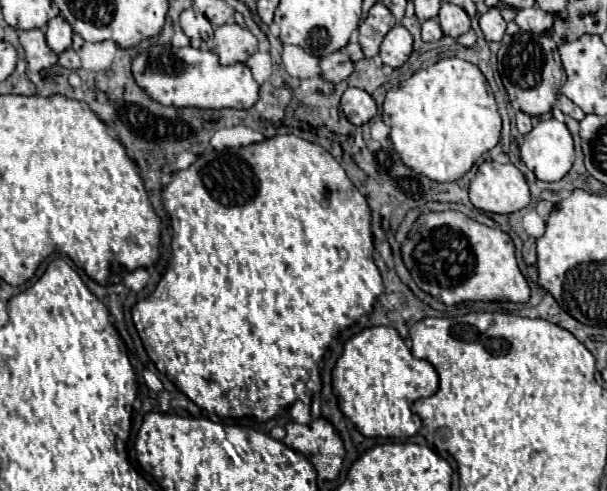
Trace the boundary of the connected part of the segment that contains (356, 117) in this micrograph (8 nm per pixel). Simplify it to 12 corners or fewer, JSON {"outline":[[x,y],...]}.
{"outline":[[347,88],[341,110],[355,126],[377,114],[375,100],[361,88]]}

